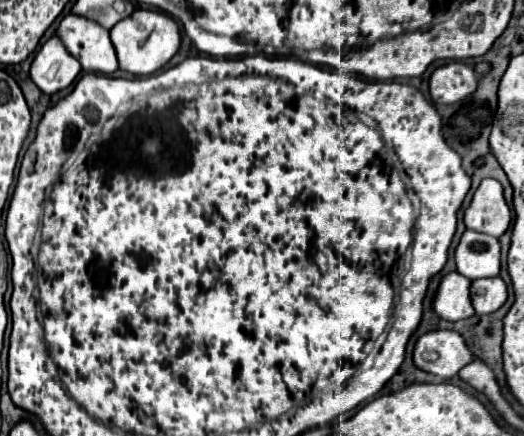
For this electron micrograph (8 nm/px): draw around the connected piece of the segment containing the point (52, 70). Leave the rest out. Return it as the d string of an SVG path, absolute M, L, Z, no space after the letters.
M50 37L40 47L30 67L30 79L46 95L66 89L78 77L78 73L80 63L68 55L58 37Z

